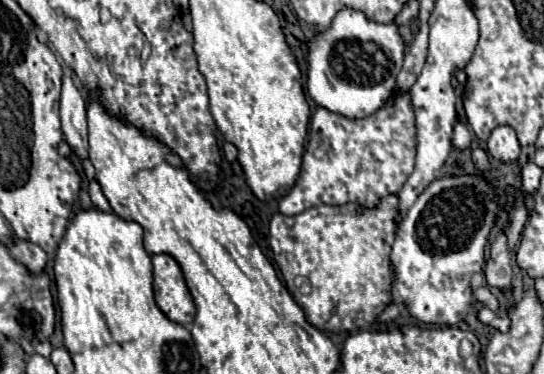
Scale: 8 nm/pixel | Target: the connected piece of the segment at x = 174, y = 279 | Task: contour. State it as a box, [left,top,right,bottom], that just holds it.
[153,255,195,325]

